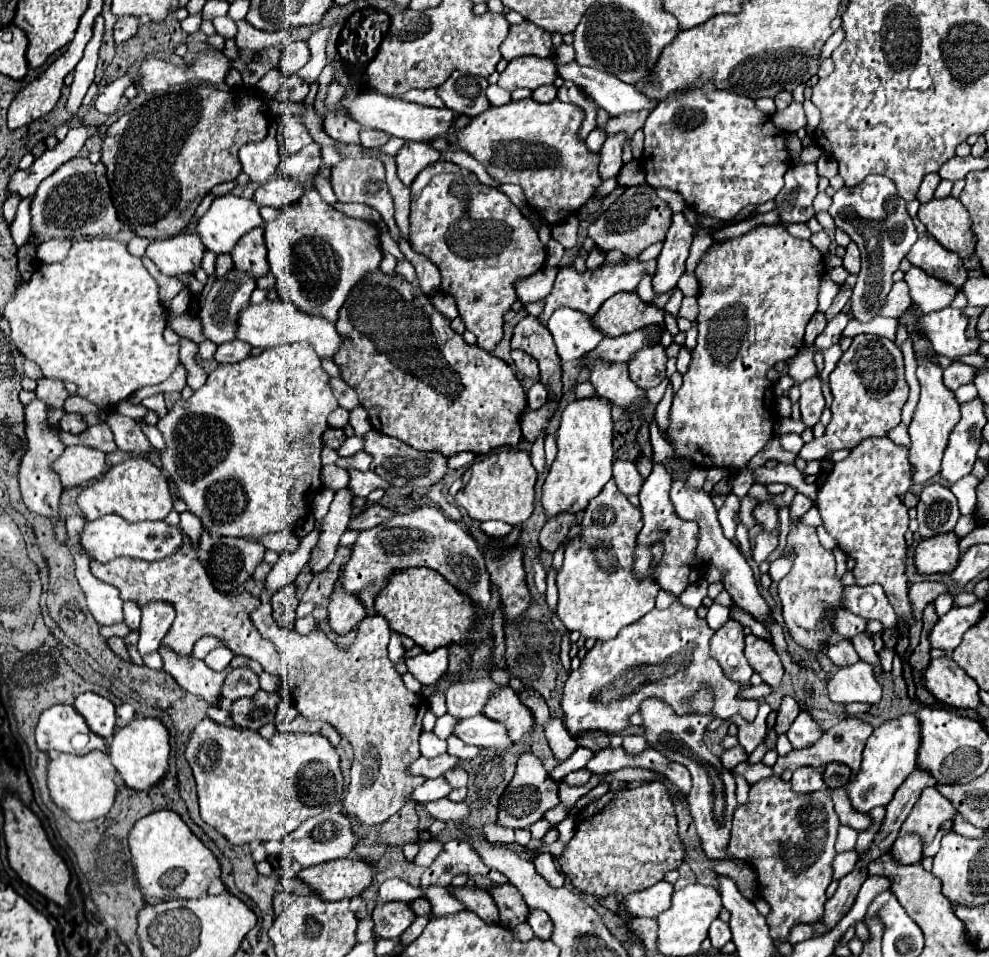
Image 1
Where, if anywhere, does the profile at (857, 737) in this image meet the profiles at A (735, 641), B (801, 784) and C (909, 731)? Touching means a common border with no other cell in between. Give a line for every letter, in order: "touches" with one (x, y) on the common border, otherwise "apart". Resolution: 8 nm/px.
A: apart
B: touches (805, 766)
C: touches (862, 755)

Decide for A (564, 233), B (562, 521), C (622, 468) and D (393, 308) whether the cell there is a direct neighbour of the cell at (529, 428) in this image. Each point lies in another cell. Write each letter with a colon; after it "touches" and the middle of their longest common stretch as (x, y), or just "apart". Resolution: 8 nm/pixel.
A: apart
B: apart
C: apart
D: touches (519, 422)

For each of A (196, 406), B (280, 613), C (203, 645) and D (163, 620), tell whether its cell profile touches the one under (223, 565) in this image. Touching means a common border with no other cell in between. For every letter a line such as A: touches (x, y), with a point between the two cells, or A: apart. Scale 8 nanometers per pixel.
A: touches (231, 536)
B: apart
C: apart
D: apart

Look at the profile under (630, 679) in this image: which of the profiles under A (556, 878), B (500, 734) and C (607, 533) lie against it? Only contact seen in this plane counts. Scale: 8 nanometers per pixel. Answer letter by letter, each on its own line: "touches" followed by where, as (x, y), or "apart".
A: apart
B: apart
C: touches (625, 626)

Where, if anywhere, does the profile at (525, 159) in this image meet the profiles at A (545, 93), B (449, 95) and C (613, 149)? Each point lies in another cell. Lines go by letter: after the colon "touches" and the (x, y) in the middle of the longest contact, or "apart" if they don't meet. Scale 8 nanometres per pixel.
A: touches (541, 102)
B: touches (481, 112)
C: touches (597, 167)

